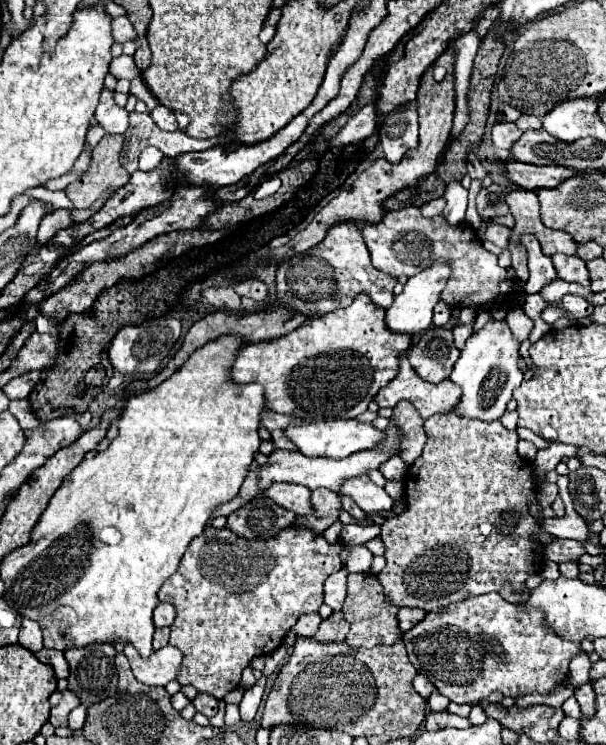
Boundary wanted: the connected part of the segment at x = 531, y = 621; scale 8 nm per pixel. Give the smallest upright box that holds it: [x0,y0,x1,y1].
[403,593,581,703]

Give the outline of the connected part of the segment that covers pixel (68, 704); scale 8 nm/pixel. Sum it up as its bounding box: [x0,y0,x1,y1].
[49,691,79,727]

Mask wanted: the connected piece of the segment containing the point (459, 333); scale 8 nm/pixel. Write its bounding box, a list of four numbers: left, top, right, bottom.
[453,325,473,349]

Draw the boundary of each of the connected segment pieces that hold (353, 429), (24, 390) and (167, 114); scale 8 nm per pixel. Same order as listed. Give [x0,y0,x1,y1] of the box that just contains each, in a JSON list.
[[285,419,381,459],[5,371,39,399],[149,105,177,131]]

